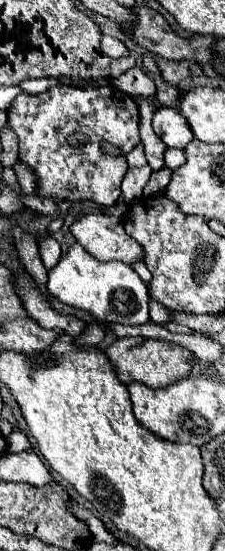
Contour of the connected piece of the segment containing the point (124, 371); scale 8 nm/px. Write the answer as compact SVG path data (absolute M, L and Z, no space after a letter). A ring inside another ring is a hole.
M123 337L117 339L113 345L105 349L107 359L113 363L113 369L117 373L117 379L123 385L129 385L131 381L143 383L151 389L167 387L175 383L177 379L183 379L191 373L191 365L195 361L195 355L179 345L171 345L167 341L157 341L157 339L145 339L145 337Z

